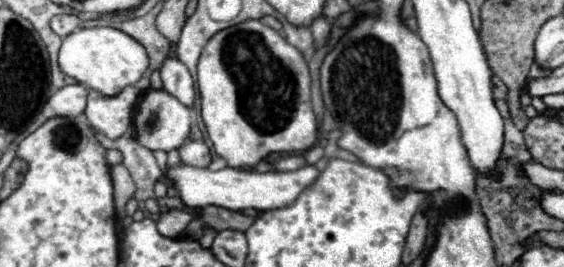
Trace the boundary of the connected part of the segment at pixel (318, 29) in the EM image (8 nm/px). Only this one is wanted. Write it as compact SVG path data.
M318 18L318 20L310 26L310 30L312 30L312 36L314 36L316 48L326 46L326 42L328 42L328 38L330 38L330 24L328 24L328 20L326 20L326 18Z

